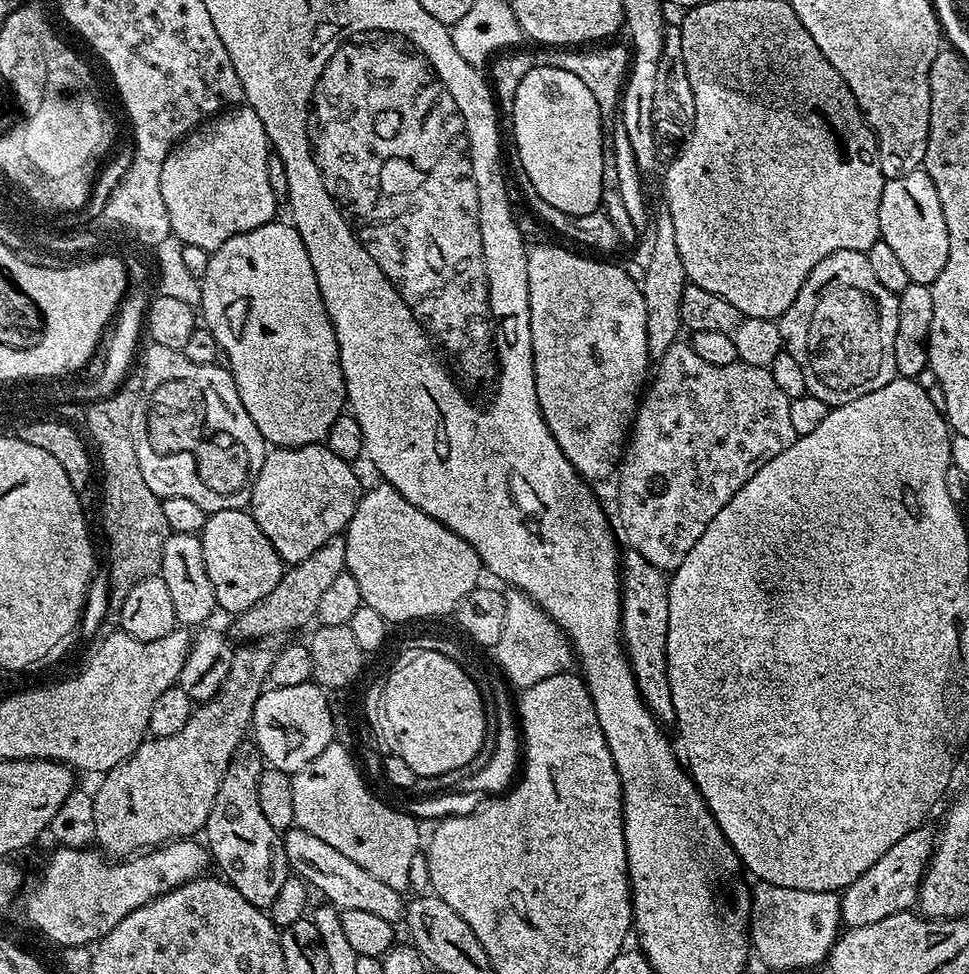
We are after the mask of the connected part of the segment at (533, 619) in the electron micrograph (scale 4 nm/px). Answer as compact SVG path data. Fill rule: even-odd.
M509 591L504 601L506 622L502 622L502 638L498 638L494 649L496 664L504 671L500 671L503 679L513 689L523 690L534 686L534 682L542 682L542 678L554 678L554 674L569 671L574 653L563 630L525 592Z

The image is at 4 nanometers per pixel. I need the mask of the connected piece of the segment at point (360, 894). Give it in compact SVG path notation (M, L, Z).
M295 826L283 833L284 849L288 859L288 867L295 875L304 880L308 886L315 887L324 895L323 899L337 910L367 910L370 914L378 914L378 918L399 921L404 914L405 897L398 890L386 886L374 874L362 870L358 862L346 858L339 850L334 850L322 838L314 838L306 830Z

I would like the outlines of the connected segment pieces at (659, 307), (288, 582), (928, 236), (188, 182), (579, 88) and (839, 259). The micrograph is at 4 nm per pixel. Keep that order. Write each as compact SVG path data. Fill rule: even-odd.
M660 208L655 212L652 220L652 246L644 268L644 274L640 277L640 285L643 290L643 302L646 305L646 338L649 357L660 359L663 354L677 341L678 332L682 330L681 300L682 290L687 284L685 267L682 266L681 255L678 254L678 246L675 241L674 222L666 208Z
M343 535L336 536L326 546L318 546L310 558L302 558L302 562L291 565L285 571L284 577L254 606L250 606L244 612L235 617L232 624L231 635L240 642L256 642L262 636L280 636L283 632L292 632L303 624L313 623L316 620L318 602L322 593L331 586L334 578L346 570L346 546Z
M923 167L910 174L902 174L893 180L885 179L882 202L878 206L880 239L891 246L900 259L909 281L914 284L932 285L946 266L946 254L950 254L950 238L946 234L946 218L942 218L942 202L938 202L938 190L925 174Z
M247 106L226 108L192 129L162 162L160 197L170 214L172 235L211 253L234 234L273 223L278 203L267 178L269 153L262 118Z
M564 69L558 72L530 70L530 74L518 82L510 127L516 139L516 152L520 155L520 168L528 172L528 188L534 190L553 212L563 212L565 216L585 216L601 207L602 126L598 105L581 79Z
M838 250L822 258L822 262L810 270L806 282L802 282L802 290L798 290L794 302L790 302L790 310L781 314L778 323L784 351L802 366L807 395L822 398L829 406L854 402L854 398L862 398L862 394L870 394L870 390L879 390L886 382L897 379L894 334L898 334L898 296L878 282L867 252Z

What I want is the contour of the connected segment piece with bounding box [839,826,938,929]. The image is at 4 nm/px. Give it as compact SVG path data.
M921 826L910 830L903 838L898 838L862 878L854 878L850 886L839 893L840 919L845 929L858 926L870 926L873 922L880 922L890 914L907 912L919 901L920 884L928 872L928 863L932 860L932 852L936 848L938 835L935 827Z

